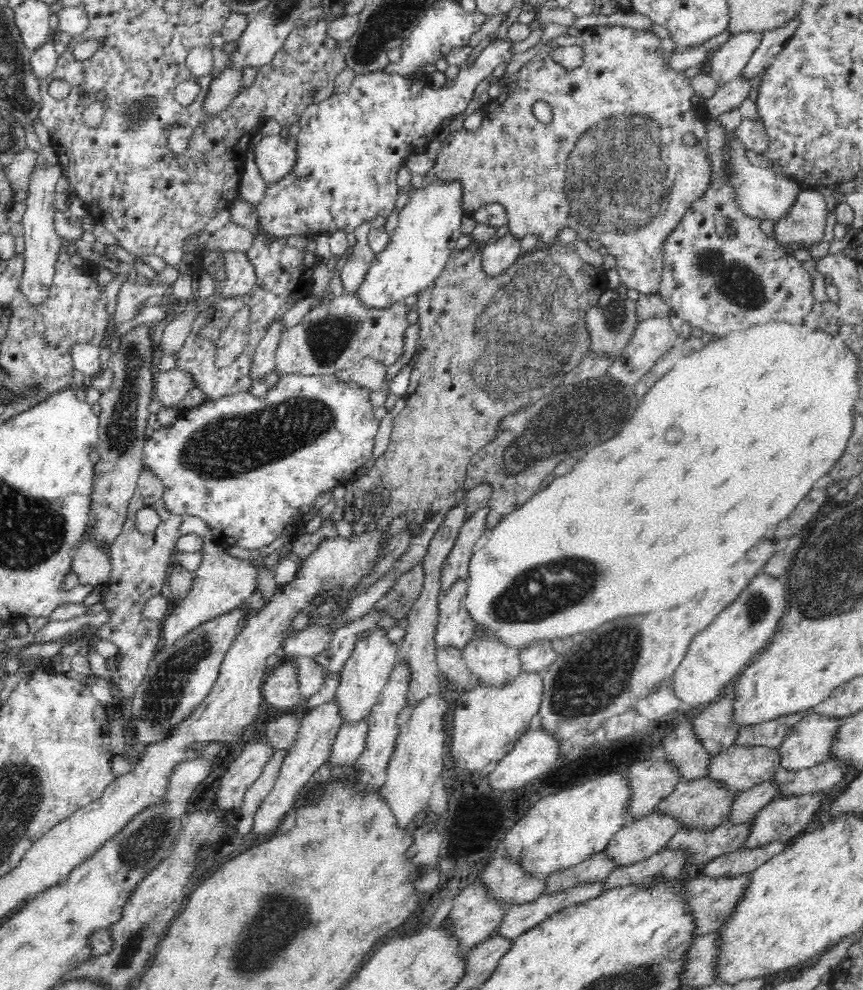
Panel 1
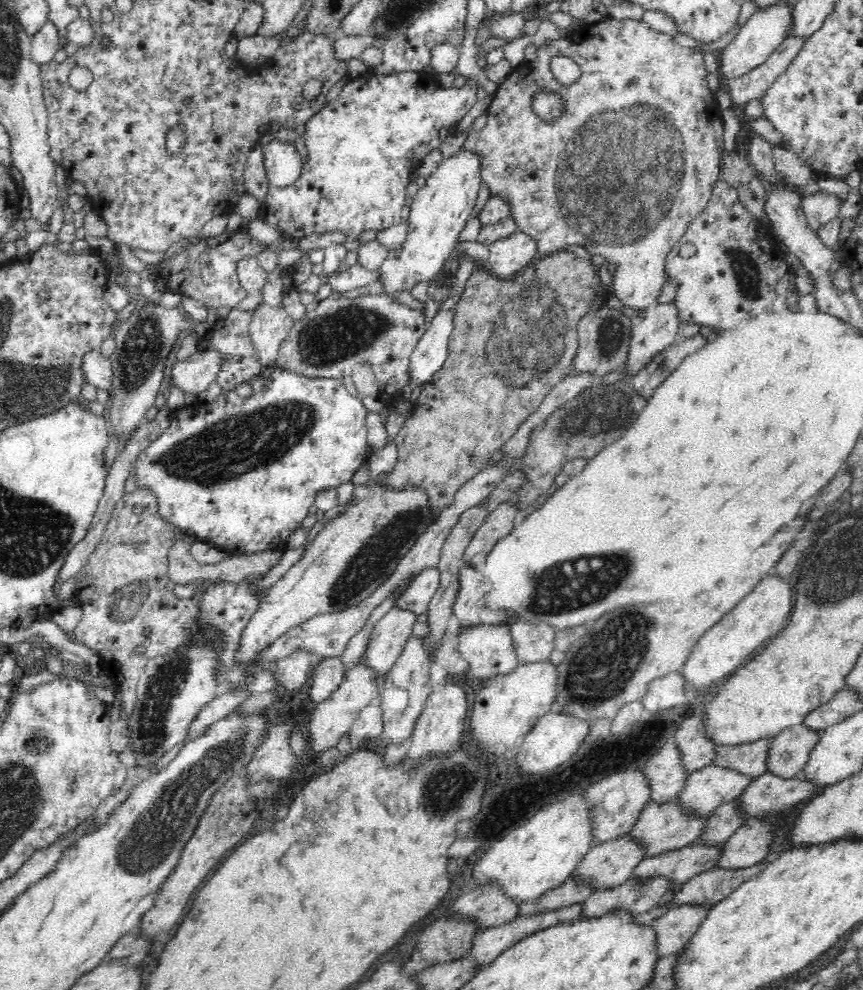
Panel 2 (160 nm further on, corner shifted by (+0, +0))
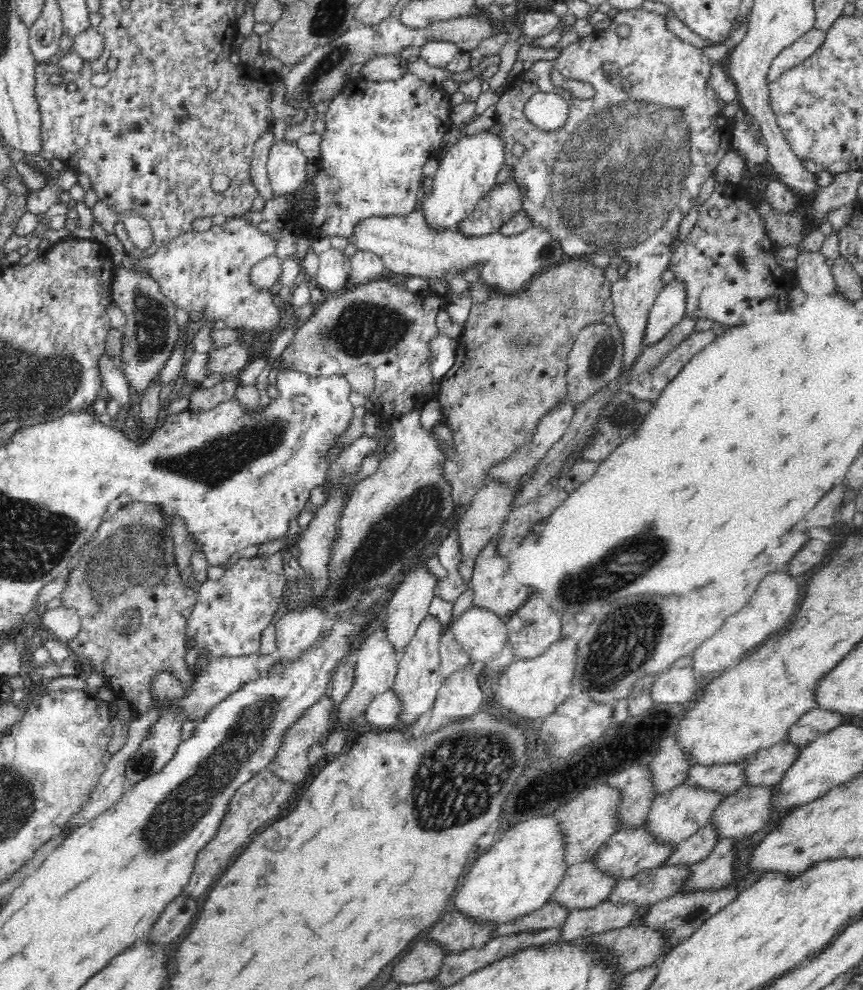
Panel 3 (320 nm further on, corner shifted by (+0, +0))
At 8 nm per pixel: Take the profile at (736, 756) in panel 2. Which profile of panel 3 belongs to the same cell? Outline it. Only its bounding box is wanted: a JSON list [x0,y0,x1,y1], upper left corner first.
[684,755,754,796]

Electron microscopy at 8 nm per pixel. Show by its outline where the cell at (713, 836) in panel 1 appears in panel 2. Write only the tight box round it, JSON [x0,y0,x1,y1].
[634,841,724,888]

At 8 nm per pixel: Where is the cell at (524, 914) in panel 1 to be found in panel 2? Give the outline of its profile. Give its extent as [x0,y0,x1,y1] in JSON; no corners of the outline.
[468,902,583,967]

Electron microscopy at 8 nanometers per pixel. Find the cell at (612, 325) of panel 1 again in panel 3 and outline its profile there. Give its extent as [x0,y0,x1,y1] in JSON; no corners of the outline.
[567,318,624,406]

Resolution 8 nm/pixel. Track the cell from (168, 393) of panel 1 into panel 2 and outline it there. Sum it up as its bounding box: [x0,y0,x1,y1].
[170,349,222,394]

